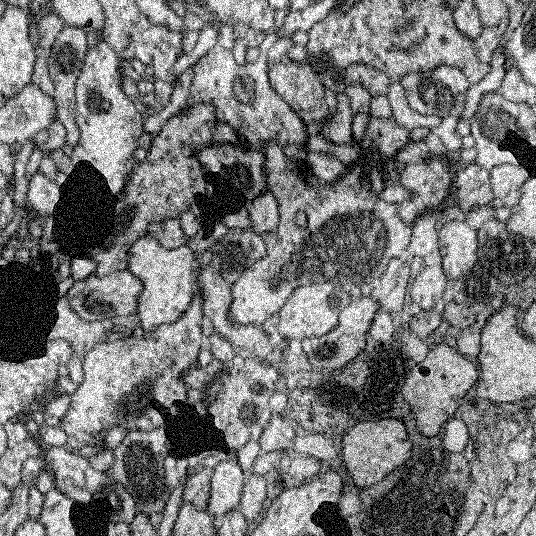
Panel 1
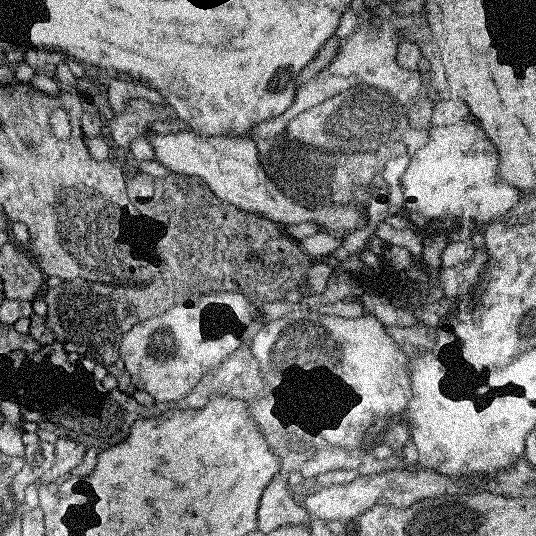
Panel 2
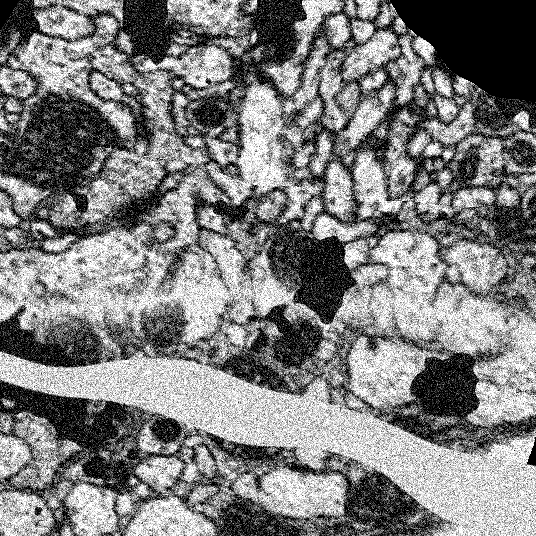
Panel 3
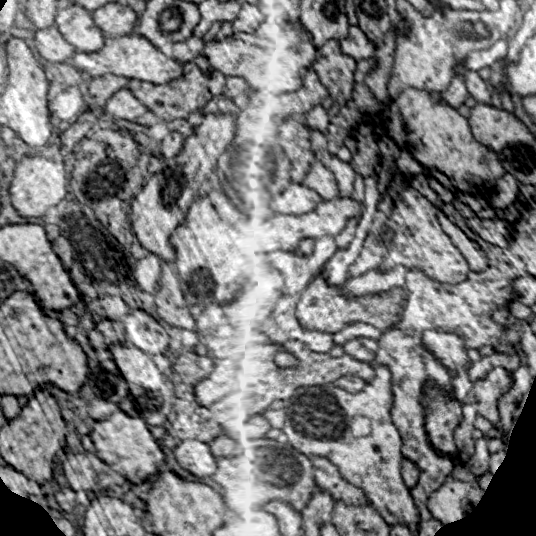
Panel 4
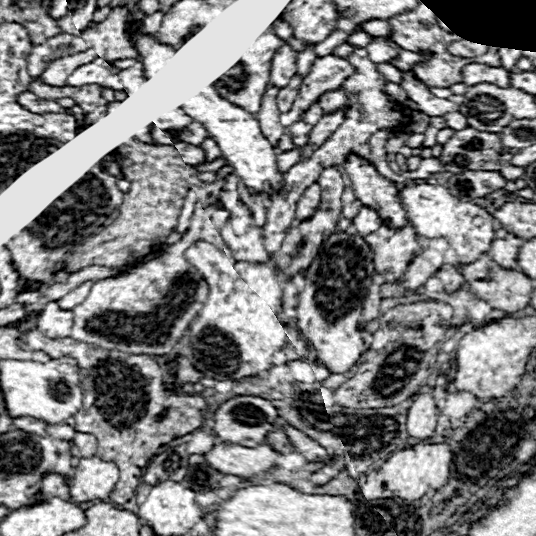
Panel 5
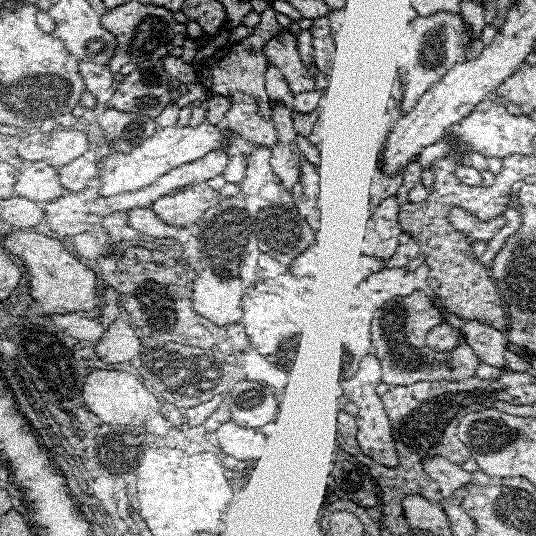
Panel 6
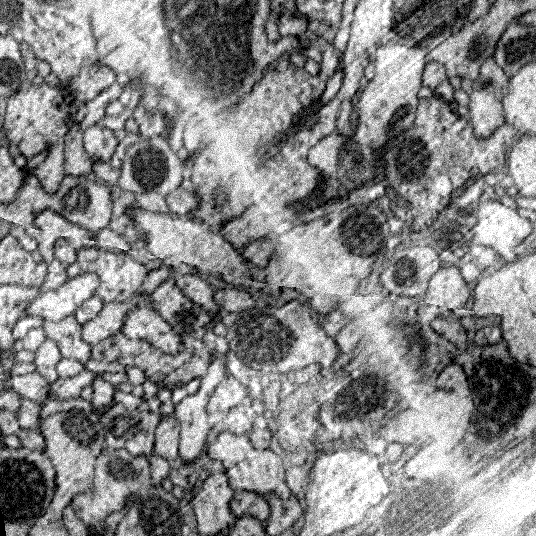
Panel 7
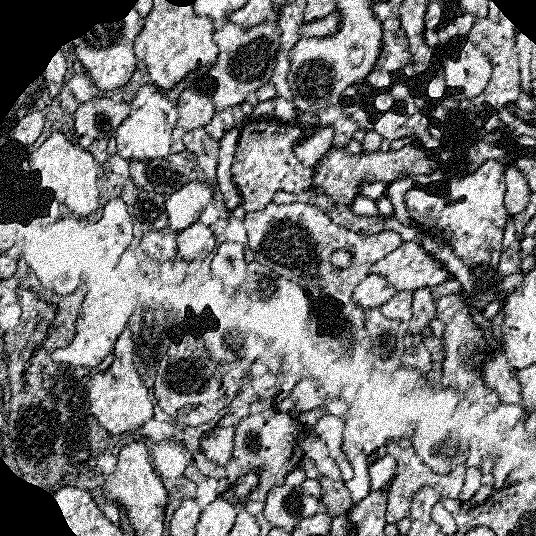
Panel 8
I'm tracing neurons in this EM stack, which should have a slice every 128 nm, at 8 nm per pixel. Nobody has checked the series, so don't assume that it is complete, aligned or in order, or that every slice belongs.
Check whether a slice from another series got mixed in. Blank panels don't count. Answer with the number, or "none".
2

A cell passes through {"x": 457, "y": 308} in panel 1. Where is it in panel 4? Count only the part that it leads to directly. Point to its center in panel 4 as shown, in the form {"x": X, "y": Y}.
{"x": 109, "y": 331}

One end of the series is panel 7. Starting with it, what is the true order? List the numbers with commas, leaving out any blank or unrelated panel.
7, 3, 5, 6, 4, 8, 1

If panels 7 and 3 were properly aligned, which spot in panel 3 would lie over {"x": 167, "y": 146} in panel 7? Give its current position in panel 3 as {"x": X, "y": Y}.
{"x": 184, "y": 121}

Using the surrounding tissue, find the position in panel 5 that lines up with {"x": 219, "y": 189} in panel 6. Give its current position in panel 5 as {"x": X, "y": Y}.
{"x": 361, "y": 233}

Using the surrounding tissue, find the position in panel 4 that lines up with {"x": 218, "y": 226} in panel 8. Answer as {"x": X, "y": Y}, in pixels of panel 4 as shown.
{"x": 172, "y": 354}

